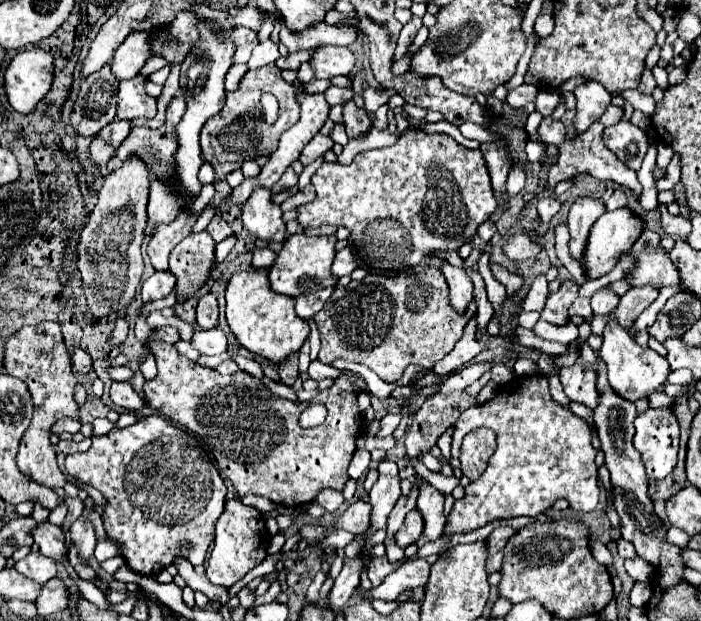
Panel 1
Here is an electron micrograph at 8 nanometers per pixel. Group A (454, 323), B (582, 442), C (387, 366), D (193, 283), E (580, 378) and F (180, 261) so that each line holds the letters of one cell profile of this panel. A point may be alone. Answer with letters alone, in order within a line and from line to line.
A C
B
D F
E

